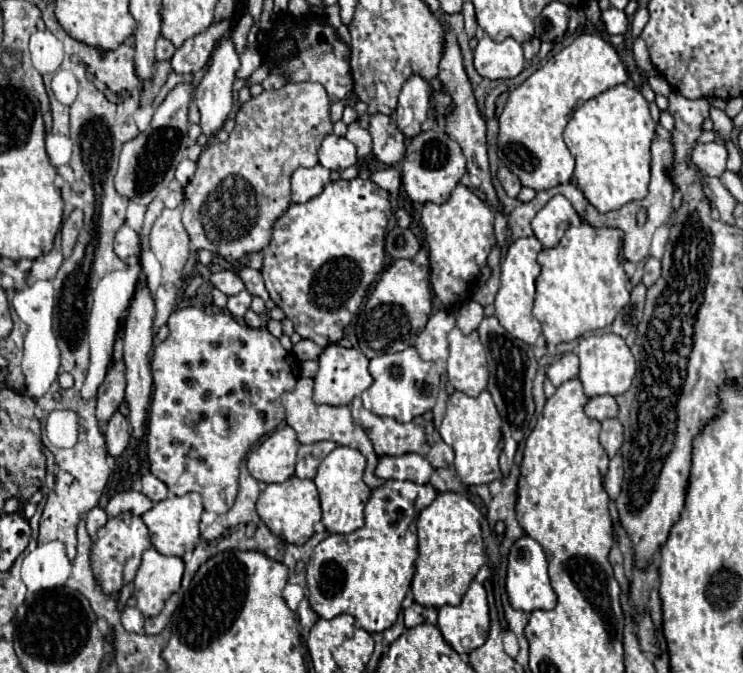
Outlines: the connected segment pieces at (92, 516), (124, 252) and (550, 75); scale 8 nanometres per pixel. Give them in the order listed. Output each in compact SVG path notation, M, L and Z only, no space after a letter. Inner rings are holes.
M100 506L92 508L92 510L86 514L86 528L88 528L90 538L96 538L98 528L102 528L102 526L106 524L106 520L108 520L108 516L106 516L106 512L104 512Z
M124 224L116 232L116 238L114 238L114 252L116 252L116 256L122 258L122 260L126 260L128 256L134 256L138 252L138 246L140 246L138 234Z
M580 34L570 46L552 56L540 70L536 70L528 80L524 80L516 90L510 92L508 102L500 114L500 134L498 134L498 156L500 160L520 178L522 186L534 188L536 192L554 188L572 178L574 158L562 140L564 126L570 120L574 108L578 108L584 100L590 100L608 88L624 84L628 80L626 68L618 56L618 52L602 38L602 34Z

